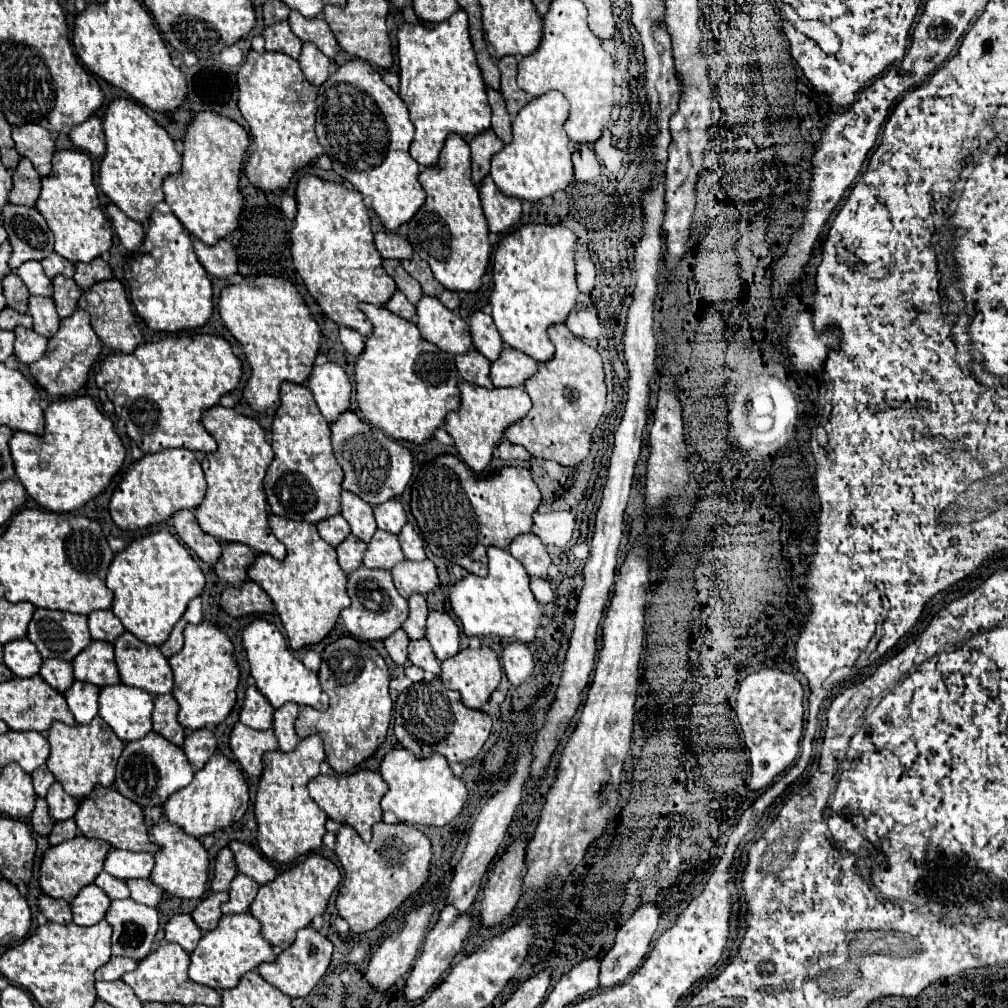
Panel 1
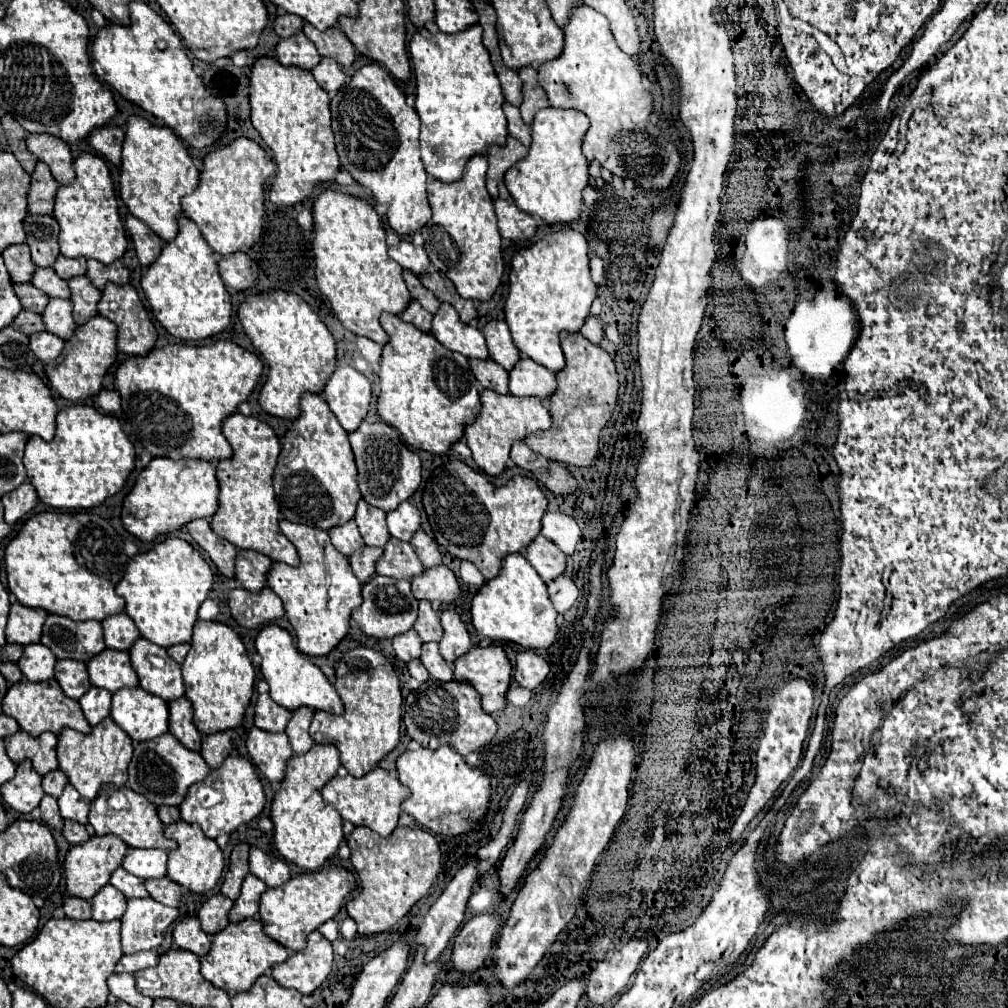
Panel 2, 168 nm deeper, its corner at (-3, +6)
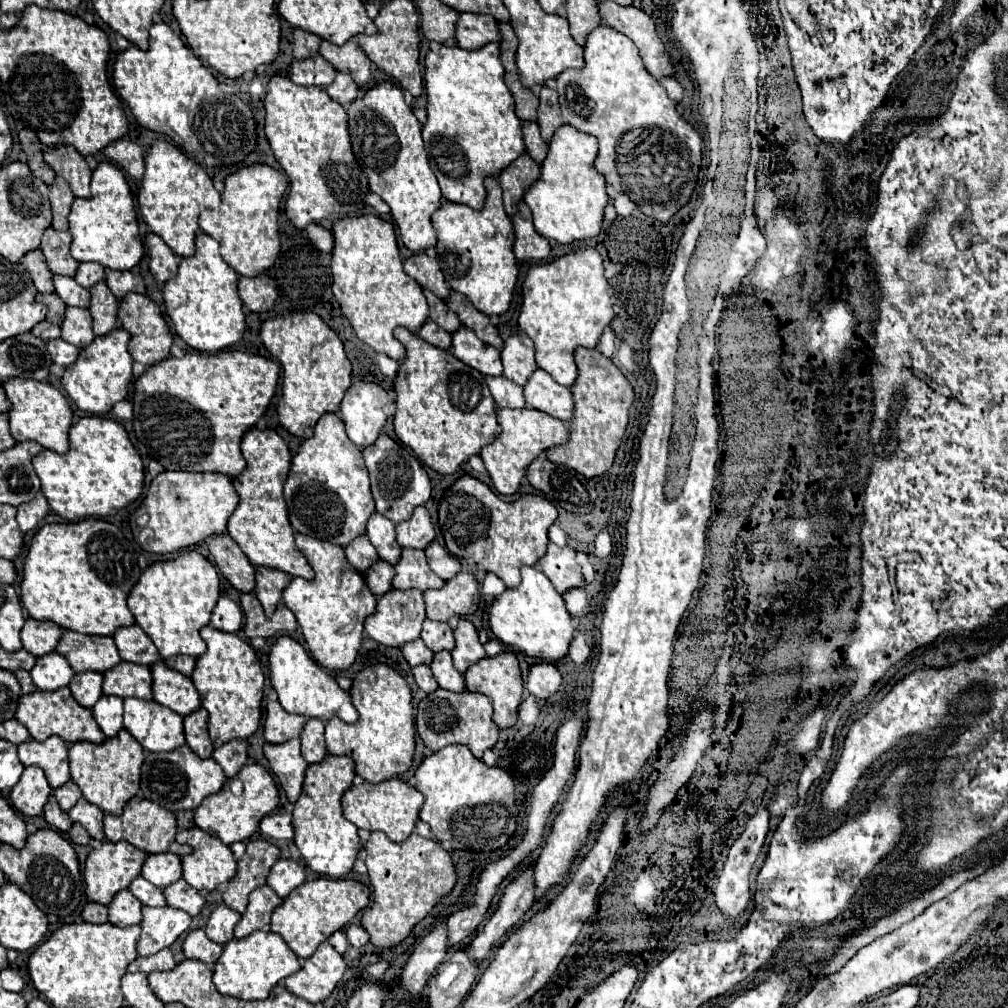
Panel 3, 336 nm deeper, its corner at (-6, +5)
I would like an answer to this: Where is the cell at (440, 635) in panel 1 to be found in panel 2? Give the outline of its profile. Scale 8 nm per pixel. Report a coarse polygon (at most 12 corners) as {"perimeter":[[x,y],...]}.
{"perimeter":[[449,609],[441,613],[441,655],[447,663],[469,651],[469,631]]}

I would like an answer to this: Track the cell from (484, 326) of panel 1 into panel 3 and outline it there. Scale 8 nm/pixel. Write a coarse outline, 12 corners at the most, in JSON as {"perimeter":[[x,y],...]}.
{"perimeter":[[524,332],[506,338],[504,376],[524,386],[538,368]]}

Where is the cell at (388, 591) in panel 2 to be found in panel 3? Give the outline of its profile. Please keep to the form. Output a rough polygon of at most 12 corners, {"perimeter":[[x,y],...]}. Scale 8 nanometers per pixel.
{"perimeter":[[390,590],[364,628],[372,640],[402,648],[420,638],[422,592]]}

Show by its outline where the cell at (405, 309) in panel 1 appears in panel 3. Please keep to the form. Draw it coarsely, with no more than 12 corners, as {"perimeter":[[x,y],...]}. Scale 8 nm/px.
{"perimeter":[[426,322],[418,336],[428,344],[450,350],[452,334]]}

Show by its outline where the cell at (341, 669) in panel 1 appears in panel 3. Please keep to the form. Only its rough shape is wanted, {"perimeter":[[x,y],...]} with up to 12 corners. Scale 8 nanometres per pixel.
{"perimeter":[[386,664],[356,674],[360,718],[326,724],[328,752],[370,784],[408,772],[412,692]]}

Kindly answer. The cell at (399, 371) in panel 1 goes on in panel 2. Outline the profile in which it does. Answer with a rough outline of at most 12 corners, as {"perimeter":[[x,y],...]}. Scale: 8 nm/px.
{"perimeter":[[391,313],[377,413],[443,455],[479,413],[467,357]]}

